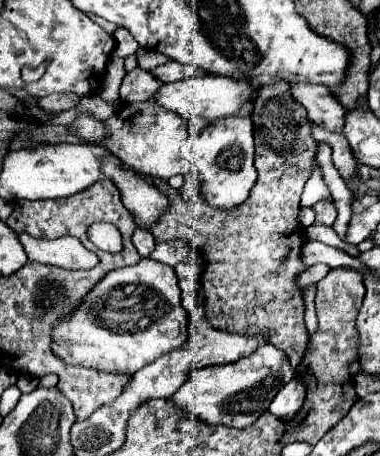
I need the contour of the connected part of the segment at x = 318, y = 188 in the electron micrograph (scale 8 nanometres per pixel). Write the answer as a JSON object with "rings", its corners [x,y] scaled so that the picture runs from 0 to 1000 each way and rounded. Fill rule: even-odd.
{"rings":[[[829,355],[829,377],[818,382],[818,390],[803,404],[803,417],[797,417],[797,430],[792,430],[792,447],[797,452],[824,452],[824,447],[834,447],[850,434],[866,434],[866,417],[850,404],[845,373],[839,373],[839,364]]]}

